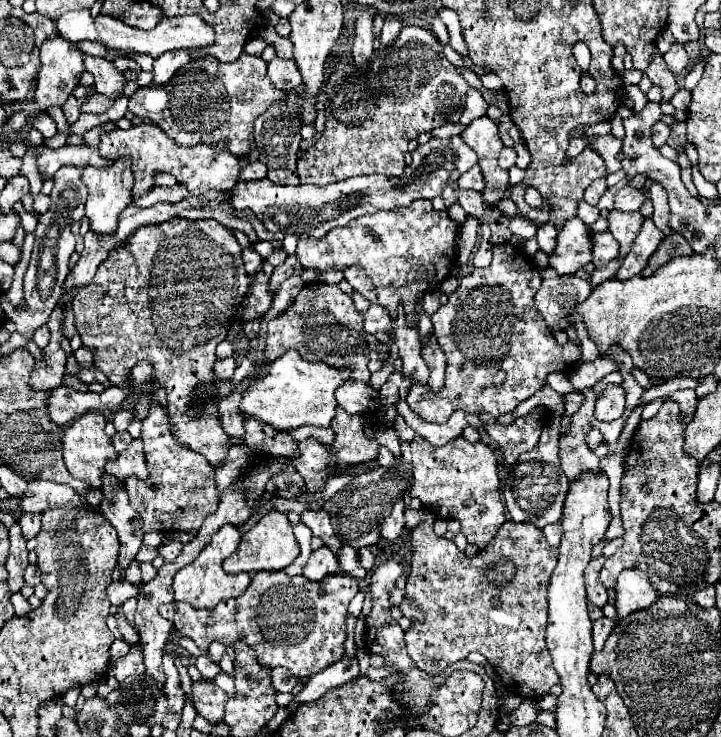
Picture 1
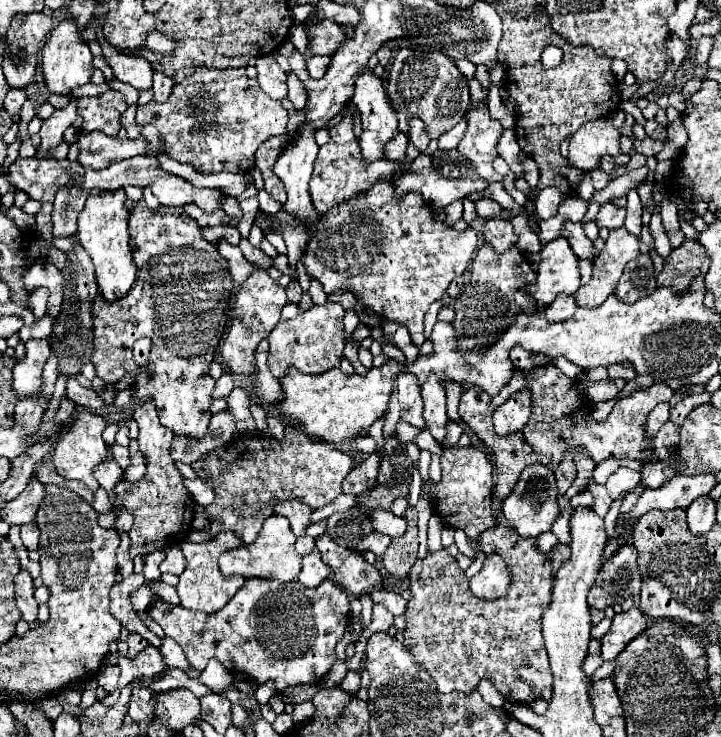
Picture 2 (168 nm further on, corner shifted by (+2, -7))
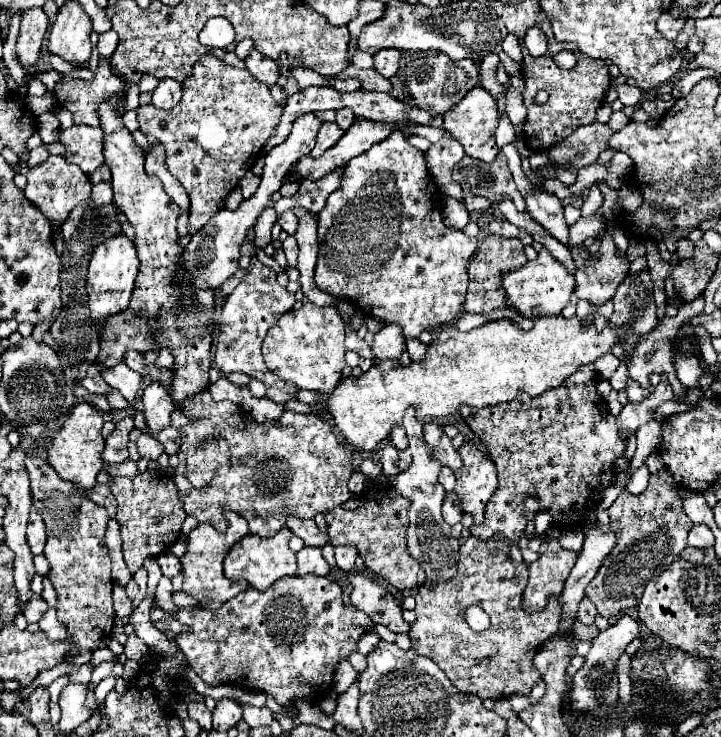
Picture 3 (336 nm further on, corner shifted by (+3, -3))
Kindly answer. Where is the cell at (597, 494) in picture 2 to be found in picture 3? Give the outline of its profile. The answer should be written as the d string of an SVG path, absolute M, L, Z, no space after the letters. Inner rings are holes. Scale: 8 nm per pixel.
M662 469L662 471L654 473L654 475L650 475L650 483L640 495L632 495L632 493L624 491L624 495L620 495L612 503L612 507L608 509L610 519L614 521L612 529L616 533L616 545L612 547L608 557L604 559L604 563L598 569L596 577L586 587L586 597L596 605L598 613L602 617L608 619L608 617L616 615L620 609L636 607L640 603L640 597L644 593L646 583L656 579L664 569L668 569L668 565L672 565L672 561L676 557L680 557L680 553L686 549L686 537L688 537L690 527L692 527L692 521L684 513L680 493L682 493L682 487L674 485L674 479L668 473L668 469Z

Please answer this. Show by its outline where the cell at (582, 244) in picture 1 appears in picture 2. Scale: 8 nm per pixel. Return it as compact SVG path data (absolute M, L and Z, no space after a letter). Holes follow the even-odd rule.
M559 237L545 243L541 249L537 281L533 285L527 285L527 291L537 299L537 305L549 305L559 293L573 295L579 285L579 259L573 253L569 241L565 241L565 237Z

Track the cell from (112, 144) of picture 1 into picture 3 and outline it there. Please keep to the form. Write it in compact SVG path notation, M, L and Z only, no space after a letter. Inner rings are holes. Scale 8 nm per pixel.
M72 125L66 131L58 131L58 141L66 147L64 159L76 163L86 175L104 163L102 137L100 127L88 125Z

